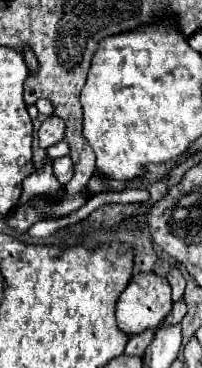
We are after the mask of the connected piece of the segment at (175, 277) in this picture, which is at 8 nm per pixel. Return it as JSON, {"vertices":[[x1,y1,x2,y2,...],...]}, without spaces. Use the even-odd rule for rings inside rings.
{"vertices":[[173,265,169,269,169,273,167,273,167,279,169,279,171,287,173,287,173,301,179,301,183,297,183,291,185,291,185,277,183,277,181,269]]}

